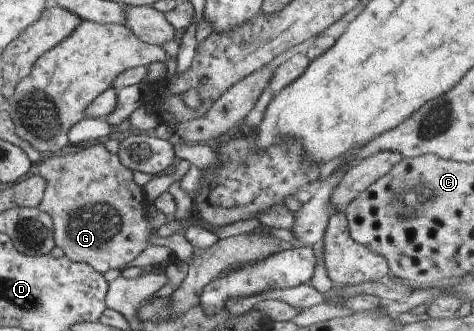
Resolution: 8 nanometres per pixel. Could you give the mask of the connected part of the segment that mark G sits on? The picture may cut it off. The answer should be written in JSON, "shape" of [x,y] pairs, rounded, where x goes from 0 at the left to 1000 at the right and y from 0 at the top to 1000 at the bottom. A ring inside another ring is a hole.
{"shape":[[[217,435],[160,450],[156,462],[129,465],[124,474],[93,471],[78,529],[93,541],[93,577],[76,628],[105,650],[114,743],[127,749],[146,789],[181,795],[205,825],[219,828],[283,789],[314,740],[310,713],[325,692],[306,653],[310,604],[302,574],[283,553],[278,517],[262,505],[247,468],[226,456]]]}

